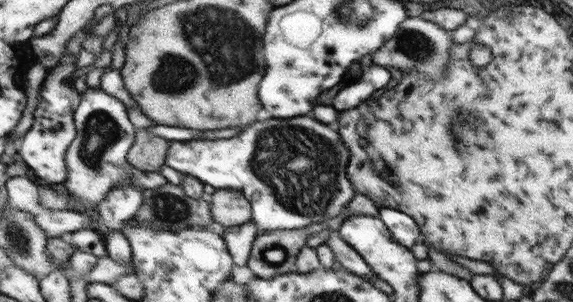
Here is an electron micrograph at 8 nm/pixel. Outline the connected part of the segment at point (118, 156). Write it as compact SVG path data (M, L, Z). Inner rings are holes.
M100 87L88 88L81 94L81 103L75 112L75 123L79 134L67 152L69 175L63 183L77 200L76 209L97 213L98 204L104 202L114 187L132 183L143 189L160 188L168 180L160 172L144 173L128 167L128 155L136 140L137 128L128 118L128 107L118 98L110 96Z

